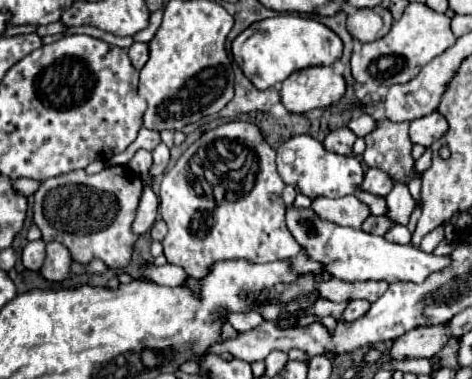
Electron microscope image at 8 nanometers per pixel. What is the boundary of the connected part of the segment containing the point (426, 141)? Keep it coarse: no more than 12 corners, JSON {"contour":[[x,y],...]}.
{"contour":[[438,111],[410,121],[410,139],[430,147],[446,131]]}

